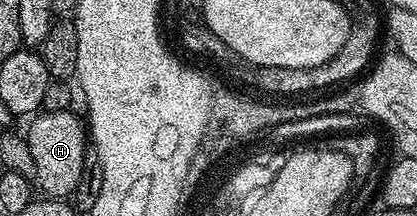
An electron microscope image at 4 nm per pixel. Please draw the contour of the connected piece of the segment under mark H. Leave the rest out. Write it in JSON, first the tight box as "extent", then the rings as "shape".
{"extent":[24,110,88,200],"shape":[[[61,110],[39,113],[31,122],[34,123],[31,124],[30,131],[25,131],[24,137],[32,152],[32,164],[36,166],[34,178],[37,189],[43,195],[59,200],[73,195],[88,151],[88,130],[83,119],[81,122],[74,112]]]}

